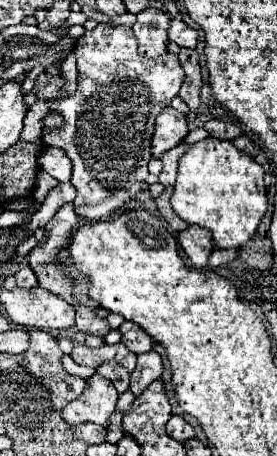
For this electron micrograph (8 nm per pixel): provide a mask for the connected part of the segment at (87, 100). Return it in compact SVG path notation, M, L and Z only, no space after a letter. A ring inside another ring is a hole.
M98 24L96 30L86 32L86 34L78 40L78 44L76 44L76 56L78 56L78 88L76 88L76 92L74 92L72 96L64 96L64 94L60 92L60 90L62 90L62 84L64 84L64 82L62 82L62 76L56 76L56 78L54 78L54 76L48 76L48 74L40 74L40 76L36 78L34 88L32 88L38 100L46 100L46 102L50 104L50 112L56 112L56 114L60 114L60 116L64 118L64 122L62 122L60 128L50 128L50 130L44 128L42 142L44 142L46 146L58 146L58 148L62 148L62 150L70 156L70 160L72 160L72 164L74 164L72 184L74 184L74 188L76 188L74 208L76 208L76 214L78 214L78 216L88 218L88 220L102 220L102 218L110 216L112 212L120 210L128 200L132 200L132 198L142 190L142 184L144 184L144 180L146 180L146 176L148 176L148 160L152 158L152 152L150 152L150 150L152 150L154 120L156 120L156 116L158 116L164 108L170 106L170 100L178 94L178 90L180 90L182 82L184 82L184 70L182 70L182 66L180 66L180 62L178 62L178 56L174 56L174 54L162 54L158 60L144 60L144 58L138 56L136 50L138 50L138 42L136 42L136 38L134 38L130 26L112 28L112 26L108 26L108 24Z

